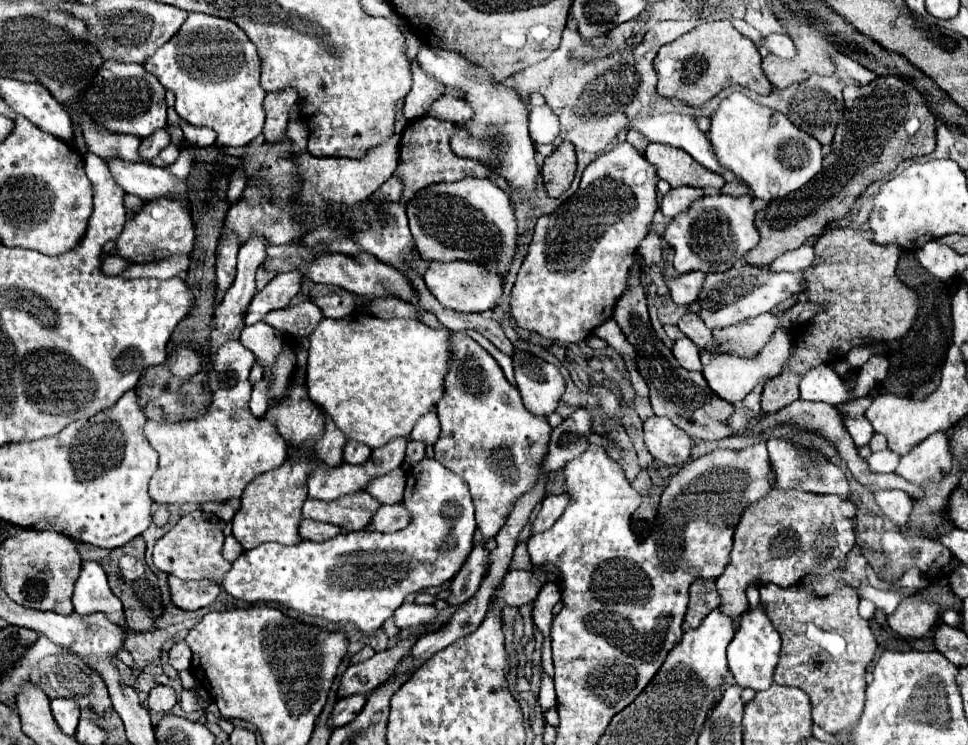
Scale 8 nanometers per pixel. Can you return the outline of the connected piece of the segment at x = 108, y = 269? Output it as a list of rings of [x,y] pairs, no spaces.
[[[108,256],[108,258],[102,262],[102,272],[104,272],[106,276],[118,276],[126,266],[128,266],[126,260],[122,260],[122,258],[118,258],[118,256]]]

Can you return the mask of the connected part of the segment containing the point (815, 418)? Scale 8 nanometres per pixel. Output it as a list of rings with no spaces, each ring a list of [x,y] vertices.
[[[796,400],[796,402],[792,402],[790,406],[782,408],[778,414],[766,416],[766,418],[760,422],[760,428],[758,428],[756,432],[764,434],[764,432],[766,432],[772,424],[776,424],[776,422],[790,422],[790,424],[796,424],[796,426],[800,426],[800,428],[814,430],[814,432],[822,434],[824,438],[828,438],[830,442],[834,442],[836,448],[838,448],[838,452],[840,452],[840,456],[842,456],[842,460],[848,464],[850,472],[854,474],[854,478],[856,478],[862,486],[866,486],[866,488],[880,488],[880,490],[892,490],[892,488],[898,488],[898,490],[908,492],[910,496],[922,496],[922,492],[918,492],[918,484],[910,484],[910,482],[902,480],[898,474],[874,474],[874,472],[870,472],[870,470],[866,468],[864,460],[862,460],[860,454],[858,454],[858,448],[856,448],[854,442],[852,442],[852,436],[850,436],[848,430],[844,428],[844,424],[842,424],[842,420],[840,420],[840,414],[838,414],[838,410],[836,410],[834,406],[824,404],[824,402],[806,402],[806,400]]]

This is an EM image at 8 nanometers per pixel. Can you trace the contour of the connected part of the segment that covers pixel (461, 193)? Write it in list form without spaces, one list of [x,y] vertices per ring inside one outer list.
[[[466,176],[458,182],[430,184],[416,192],[416,196],[406,204],[406,212],[422,260],[470,260],[486,266],[496,262],[496,268],[490,272],[502,276],[508,274],[512,256],[516,254],[518,228],[508,194],[490,178]]]

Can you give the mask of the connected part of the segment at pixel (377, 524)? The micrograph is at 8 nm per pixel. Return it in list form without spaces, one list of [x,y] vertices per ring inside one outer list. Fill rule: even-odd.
[[[380,506],[378,512],[372,516],[372,522],[368,526],[368,530],[376,530],[376,532],[396,532],[402,530],[408,524],[410,514],[400,506]]]

